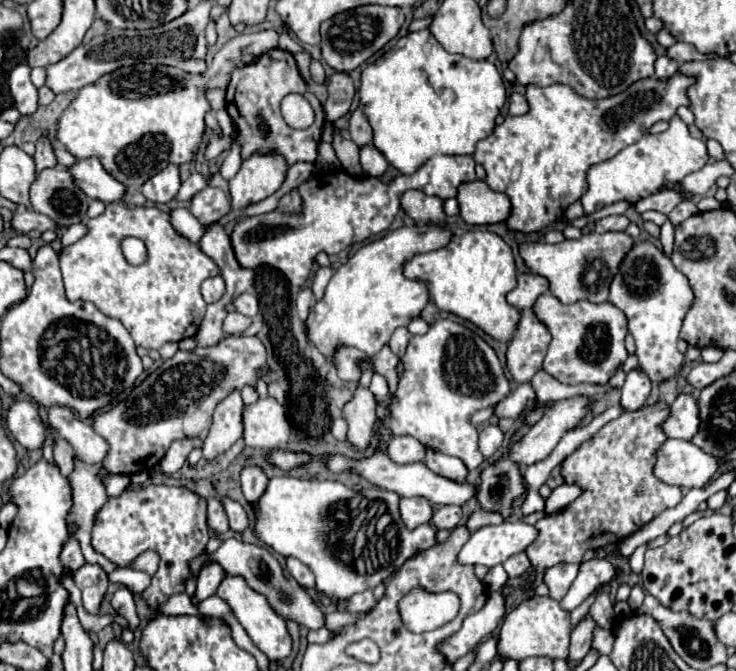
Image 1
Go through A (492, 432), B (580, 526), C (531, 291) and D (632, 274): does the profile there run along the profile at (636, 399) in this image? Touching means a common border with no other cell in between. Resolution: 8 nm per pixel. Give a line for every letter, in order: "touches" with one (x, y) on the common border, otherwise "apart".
A: apart
B: touches (635, 410)
C: apart
D: touches (646, 375)

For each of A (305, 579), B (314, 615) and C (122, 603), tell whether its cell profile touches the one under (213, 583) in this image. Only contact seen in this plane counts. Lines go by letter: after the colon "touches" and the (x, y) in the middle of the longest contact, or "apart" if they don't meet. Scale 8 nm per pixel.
A: apart
B: touches (210, 562)
C: apart

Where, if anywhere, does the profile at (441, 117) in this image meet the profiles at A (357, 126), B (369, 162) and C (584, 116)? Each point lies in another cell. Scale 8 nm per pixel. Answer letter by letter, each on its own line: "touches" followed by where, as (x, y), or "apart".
A: touches (367, 122)
B: touches (380, 152)
C: touches (483, 139)

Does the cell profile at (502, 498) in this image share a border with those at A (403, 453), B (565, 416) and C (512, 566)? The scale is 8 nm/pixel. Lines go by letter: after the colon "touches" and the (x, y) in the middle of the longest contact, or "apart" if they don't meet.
A: apart
B: touches (512, 462)
C: apart

